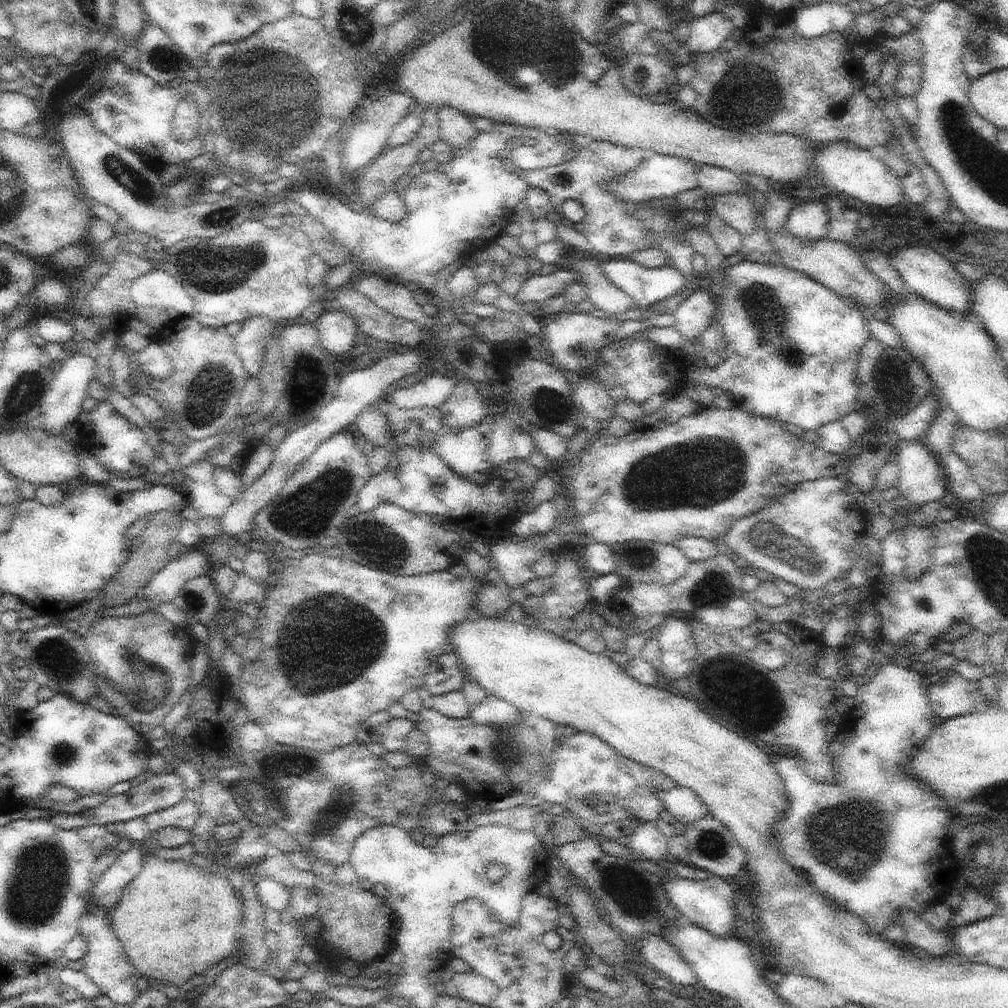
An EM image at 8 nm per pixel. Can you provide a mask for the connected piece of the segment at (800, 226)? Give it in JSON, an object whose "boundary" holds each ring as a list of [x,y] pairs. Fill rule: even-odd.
{"boundary":[[[798,200],[784,228],[805,241],[819,241],[828,237],[830,215],[827,203]]]}

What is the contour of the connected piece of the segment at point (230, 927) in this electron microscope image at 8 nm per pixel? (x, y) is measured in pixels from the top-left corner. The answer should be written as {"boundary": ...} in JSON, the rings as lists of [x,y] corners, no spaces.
{"boundary":[[[147,855],[138,876],[126,886],[119,903],[110,912],[110,922],[126,956],[138,970],[156,985],[175,984],[187,987],[196,974],[204,974],[216,962],[227,959],[235,951],[243,934],[245,904],[241,892],[237,892],[222,874],[207,874],[190,861],[165,860]]]}

